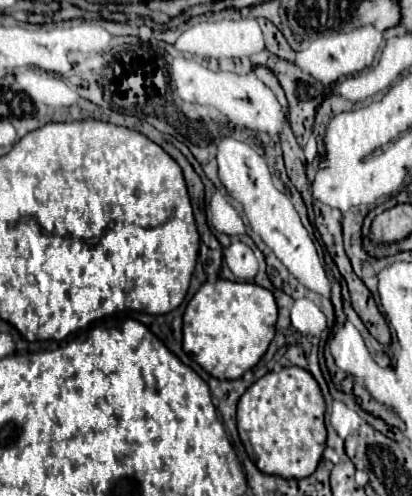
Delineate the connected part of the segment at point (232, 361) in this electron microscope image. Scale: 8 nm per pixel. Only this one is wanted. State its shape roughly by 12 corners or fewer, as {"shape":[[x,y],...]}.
{"shape":[[204,282],[182,348],[242,378],[274,338],[276,302],[250,282]]}

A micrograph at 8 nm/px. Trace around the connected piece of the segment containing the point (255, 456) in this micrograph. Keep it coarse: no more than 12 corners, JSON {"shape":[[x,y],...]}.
{"shape":[[290,366],[238,402],[264,474],[310,476],[326,448],[324,398]]}

